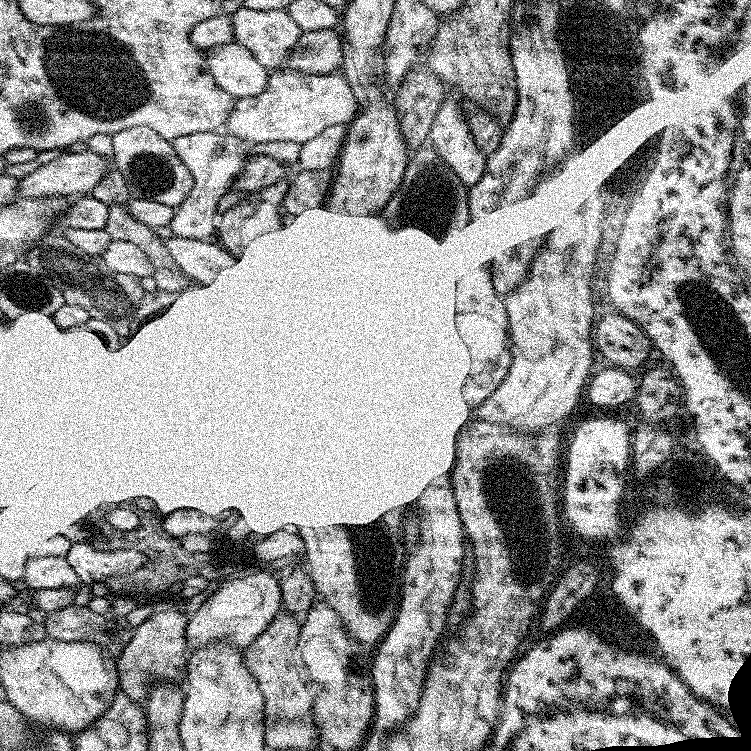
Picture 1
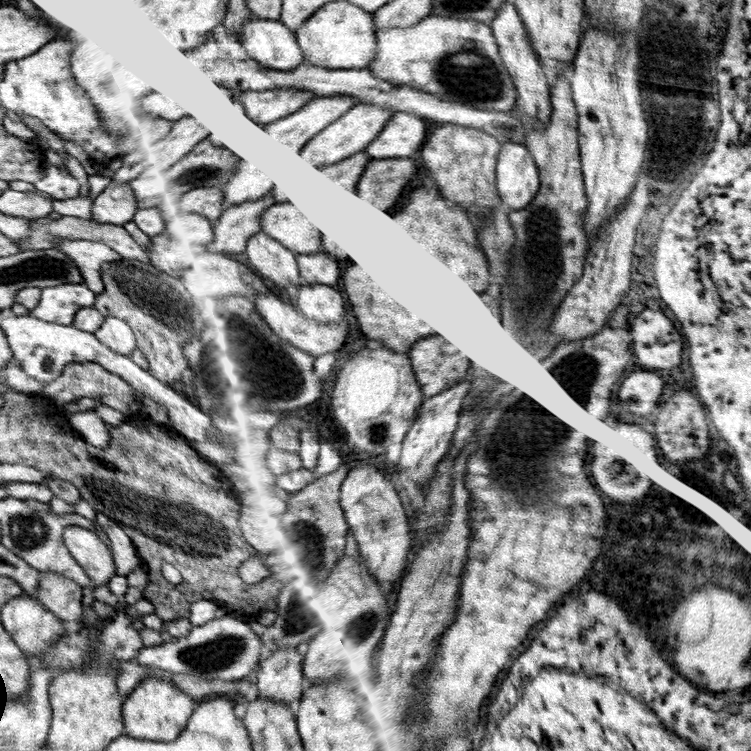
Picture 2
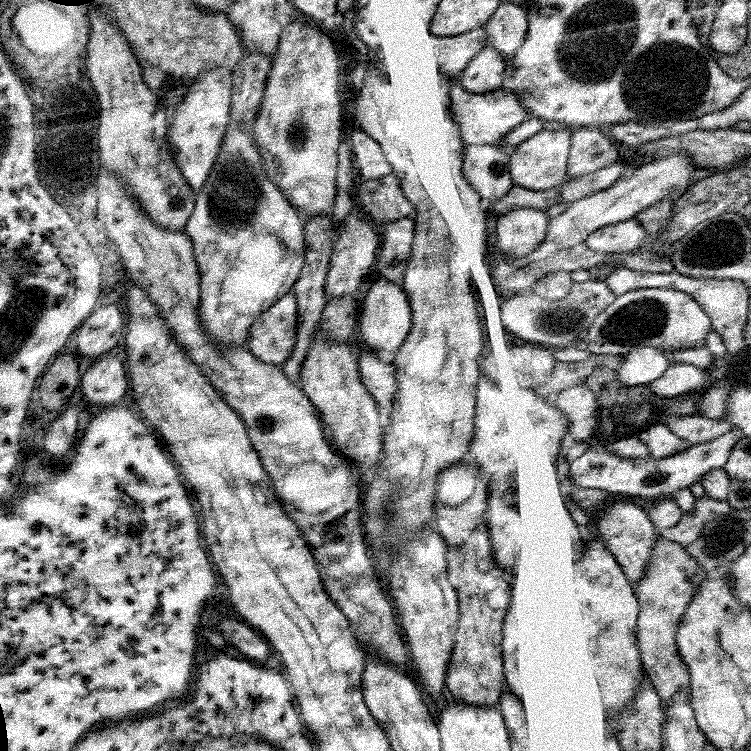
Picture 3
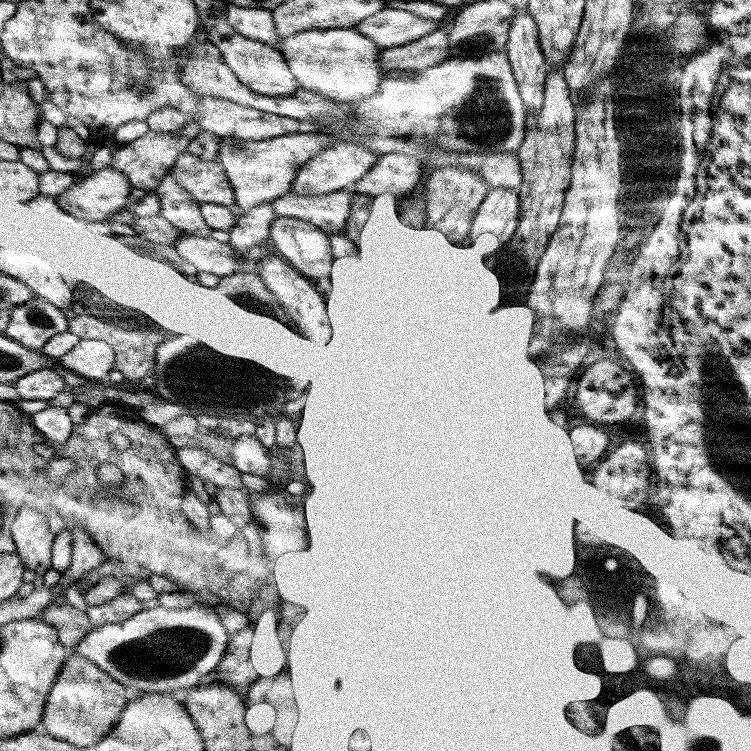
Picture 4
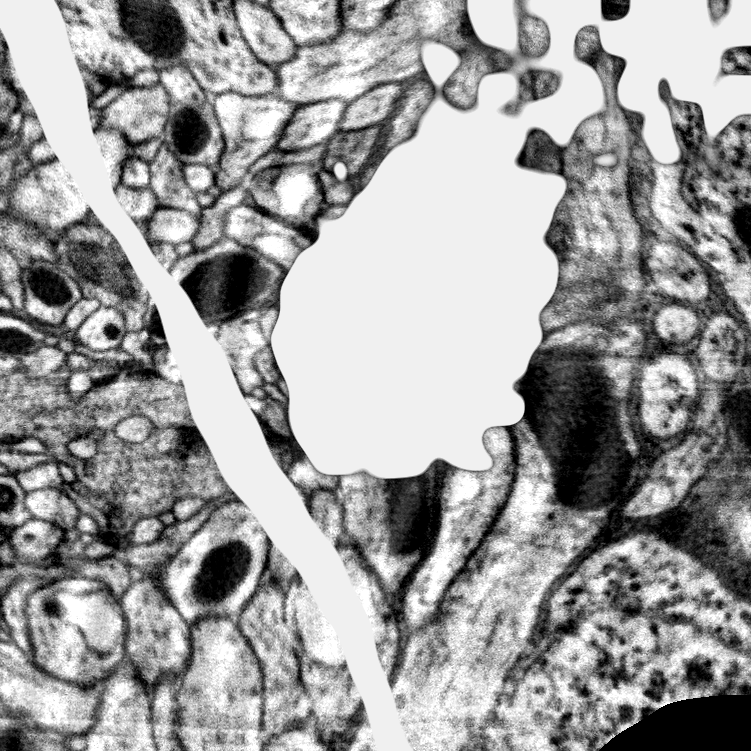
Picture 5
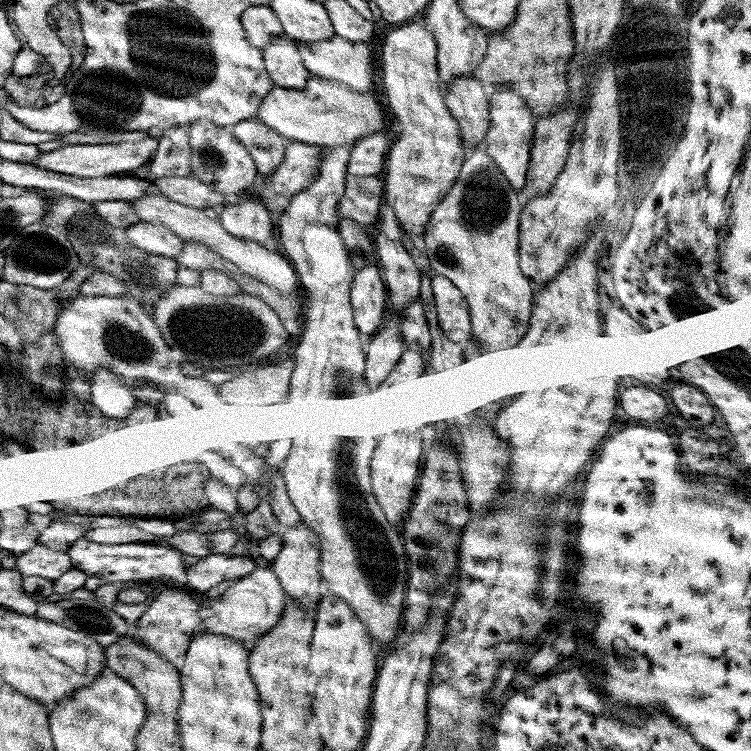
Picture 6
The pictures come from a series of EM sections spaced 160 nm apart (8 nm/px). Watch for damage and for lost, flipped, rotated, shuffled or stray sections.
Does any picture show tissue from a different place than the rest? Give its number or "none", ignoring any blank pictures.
none

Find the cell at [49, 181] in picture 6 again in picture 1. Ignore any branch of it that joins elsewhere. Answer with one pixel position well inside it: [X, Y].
[93, 214]

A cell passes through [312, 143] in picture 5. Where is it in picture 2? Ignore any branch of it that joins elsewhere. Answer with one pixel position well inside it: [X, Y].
[350, 133]

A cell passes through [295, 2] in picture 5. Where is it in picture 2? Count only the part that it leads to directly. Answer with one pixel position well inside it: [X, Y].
[337, 36]

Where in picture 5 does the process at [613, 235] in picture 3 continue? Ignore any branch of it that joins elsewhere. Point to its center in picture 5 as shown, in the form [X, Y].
[162, 225]

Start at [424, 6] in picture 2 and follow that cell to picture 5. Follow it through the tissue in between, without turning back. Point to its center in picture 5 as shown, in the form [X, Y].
[365, 9]

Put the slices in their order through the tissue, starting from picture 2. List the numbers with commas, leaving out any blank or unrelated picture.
2, 4, 5, 1, 6, 3

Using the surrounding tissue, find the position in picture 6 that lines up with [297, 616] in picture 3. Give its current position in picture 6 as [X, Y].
[477, 646]

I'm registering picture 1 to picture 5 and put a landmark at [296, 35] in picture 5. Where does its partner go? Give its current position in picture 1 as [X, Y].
[270, 65]

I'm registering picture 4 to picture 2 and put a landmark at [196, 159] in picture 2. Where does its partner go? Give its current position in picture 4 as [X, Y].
[209, 147]

